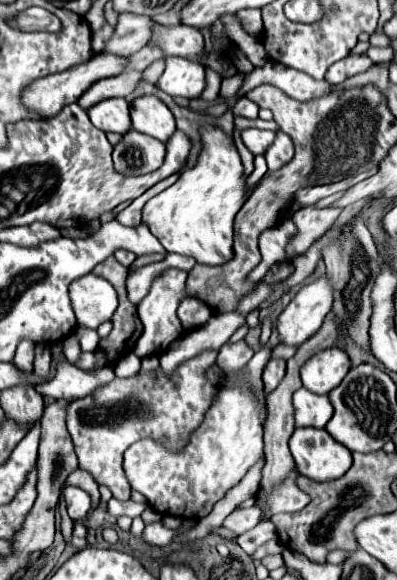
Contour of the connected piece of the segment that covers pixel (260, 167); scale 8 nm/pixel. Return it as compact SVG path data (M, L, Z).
M256 156L256 158L254 158L254 170L252 170L252 174L246 178L246 180L248 180L246 190L250 190L250 188L264 176L266 170L268 170L268 168L266 168L266 160L264 160L264 156Z

